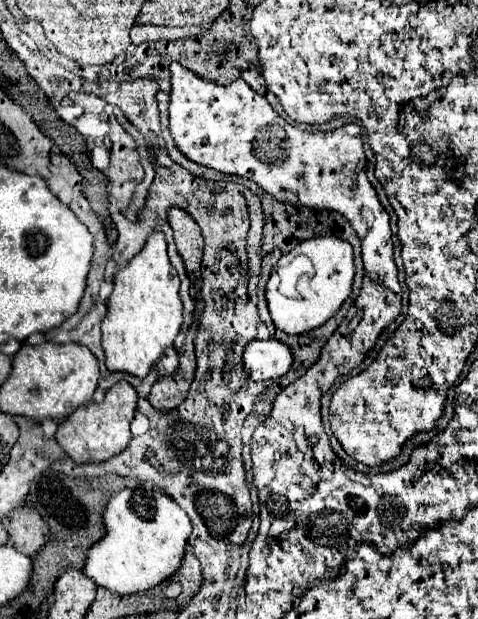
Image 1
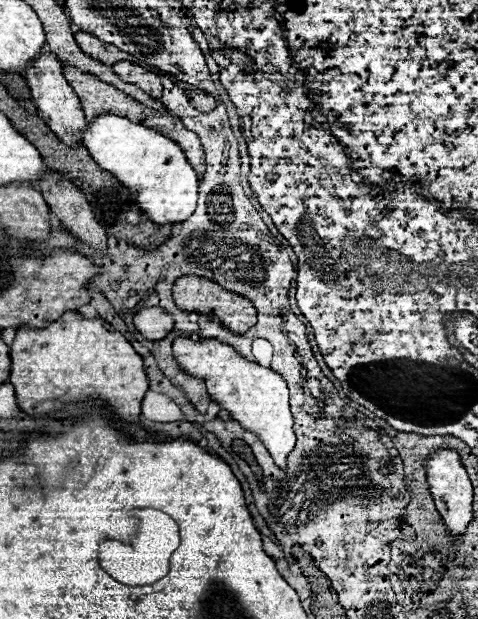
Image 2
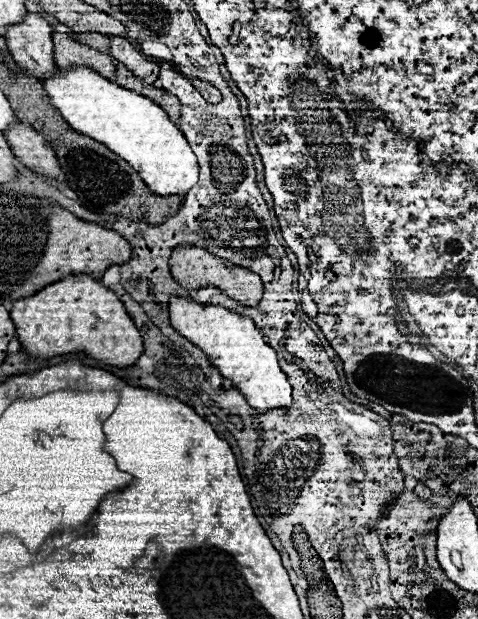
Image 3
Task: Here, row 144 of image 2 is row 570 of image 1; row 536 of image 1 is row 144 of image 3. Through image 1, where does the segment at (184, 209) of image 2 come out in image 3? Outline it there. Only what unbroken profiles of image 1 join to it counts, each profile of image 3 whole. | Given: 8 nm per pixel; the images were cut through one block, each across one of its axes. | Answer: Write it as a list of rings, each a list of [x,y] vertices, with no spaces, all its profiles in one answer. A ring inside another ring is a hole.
[[[76,68],[76,70],[68,70],[68,72],[58,70],[54,76],[44,80],[44,90],[48,92],[52,104],[60,110],[62,118],[76,132],[90,136],[92,140],[104,144],[108,150],[116,152],[122,160],[132,164],[132,168],[136,168],[136,172],[142,176],[144,184],[154,194],[160,194],[160,196],[186,194],[196,184],[198,170],[200,170],[198,160],[196,160],[194,152],[190,150],[186,138],[180,134],[180,130],[170,122],[168,114],[156,102],[152,102],[136,92],[128,92],[128,88],[120,88],[120,86],[108,82],[88,68]]]

